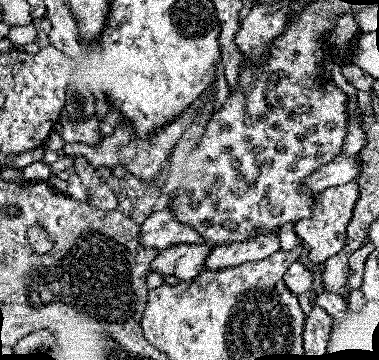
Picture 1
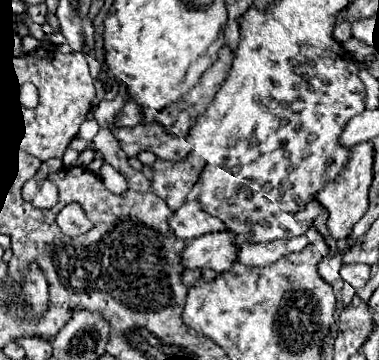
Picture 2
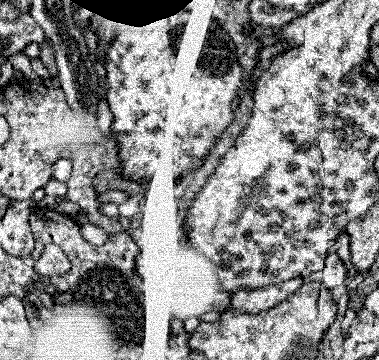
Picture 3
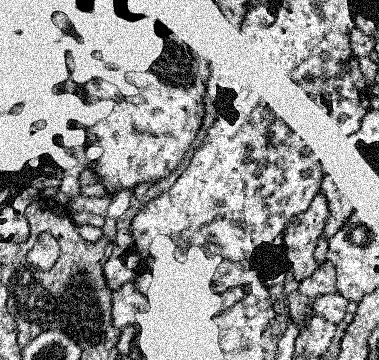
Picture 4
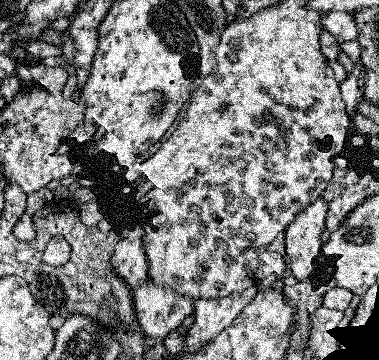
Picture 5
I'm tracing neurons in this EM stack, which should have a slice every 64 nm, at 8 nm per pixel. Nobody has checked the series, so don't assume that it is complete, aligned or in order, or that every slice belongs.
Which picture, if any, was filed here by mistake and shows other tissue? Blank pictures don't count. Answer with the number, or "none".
none

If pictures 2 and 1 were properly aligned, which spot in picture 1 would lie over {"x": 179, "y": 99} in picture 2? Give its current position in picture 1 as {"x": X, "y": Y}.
{"x": 168, "y": 131}

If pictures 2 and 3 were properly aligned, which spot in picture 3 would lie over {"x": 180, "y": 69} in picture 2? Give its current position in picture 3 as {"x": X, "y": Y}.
{"x": 197, "y": 125}

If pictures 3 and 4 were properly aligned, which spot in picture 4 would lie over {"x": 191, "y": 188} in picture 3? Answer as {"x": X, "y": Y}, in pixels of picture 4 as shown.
{"x": 158, "y": 186}

